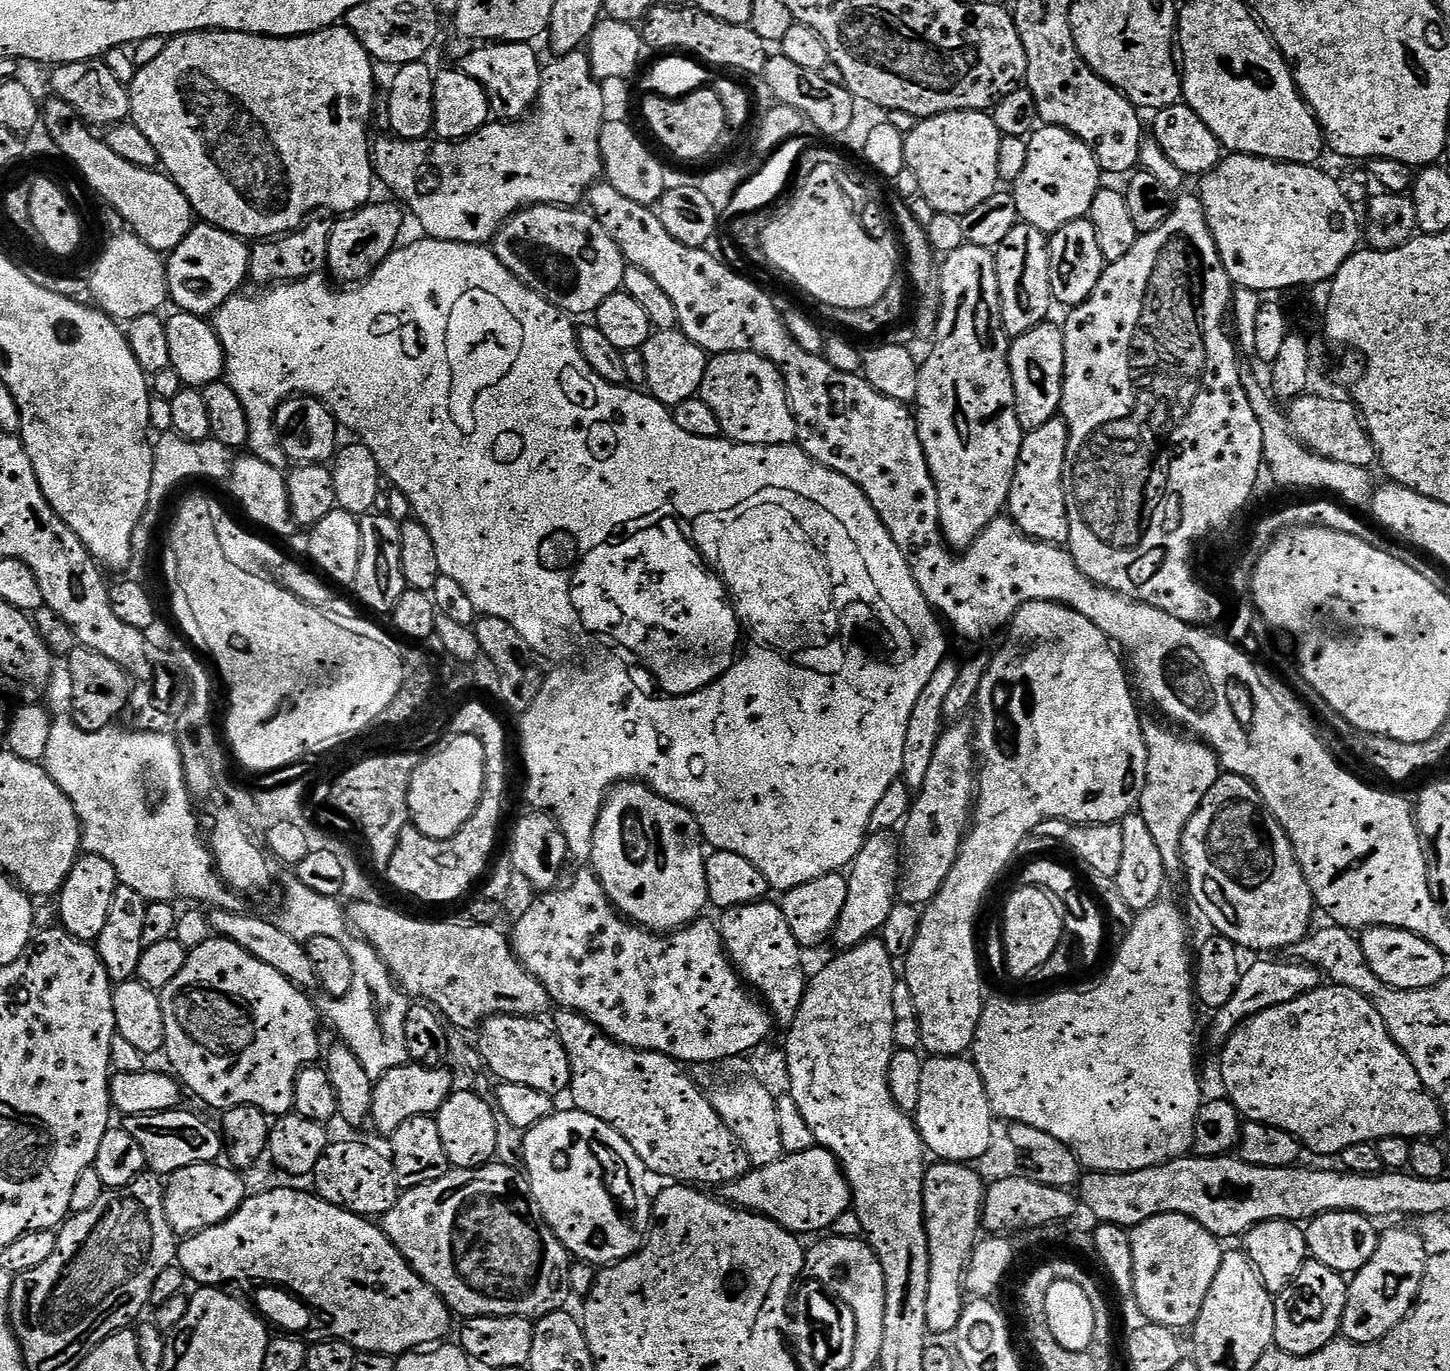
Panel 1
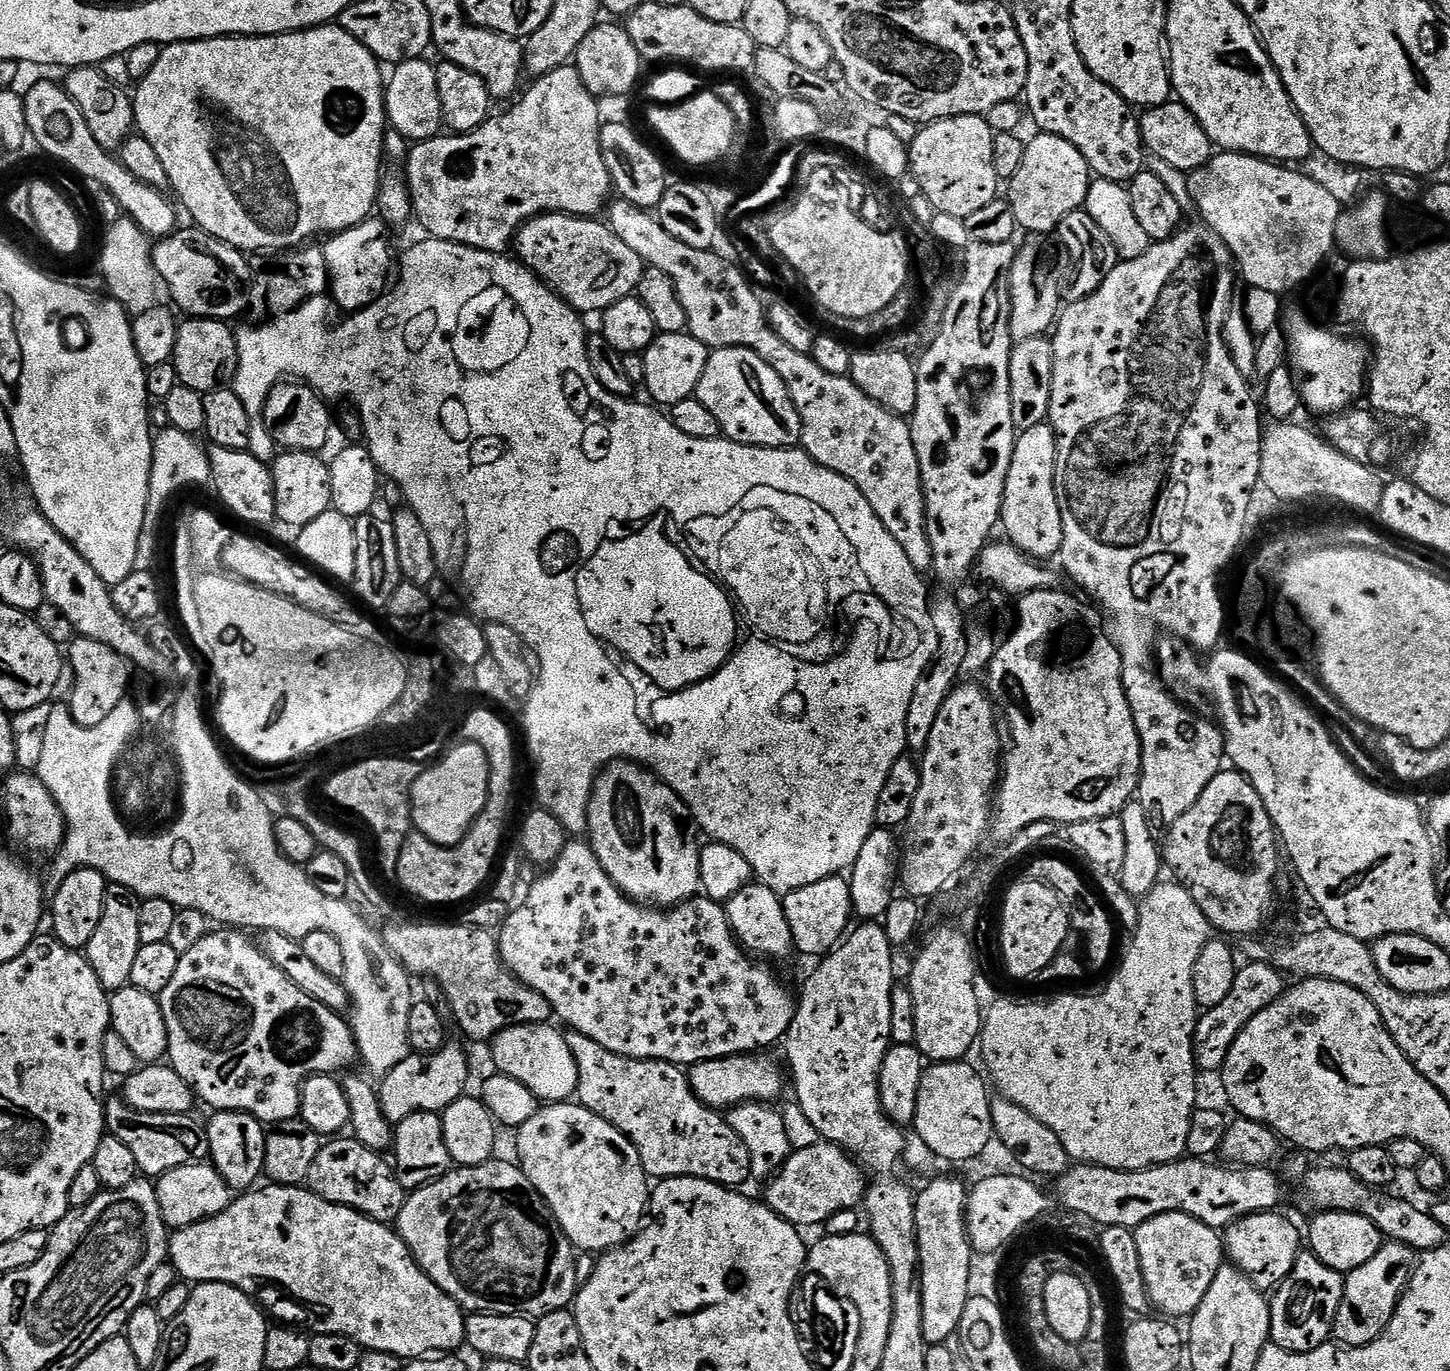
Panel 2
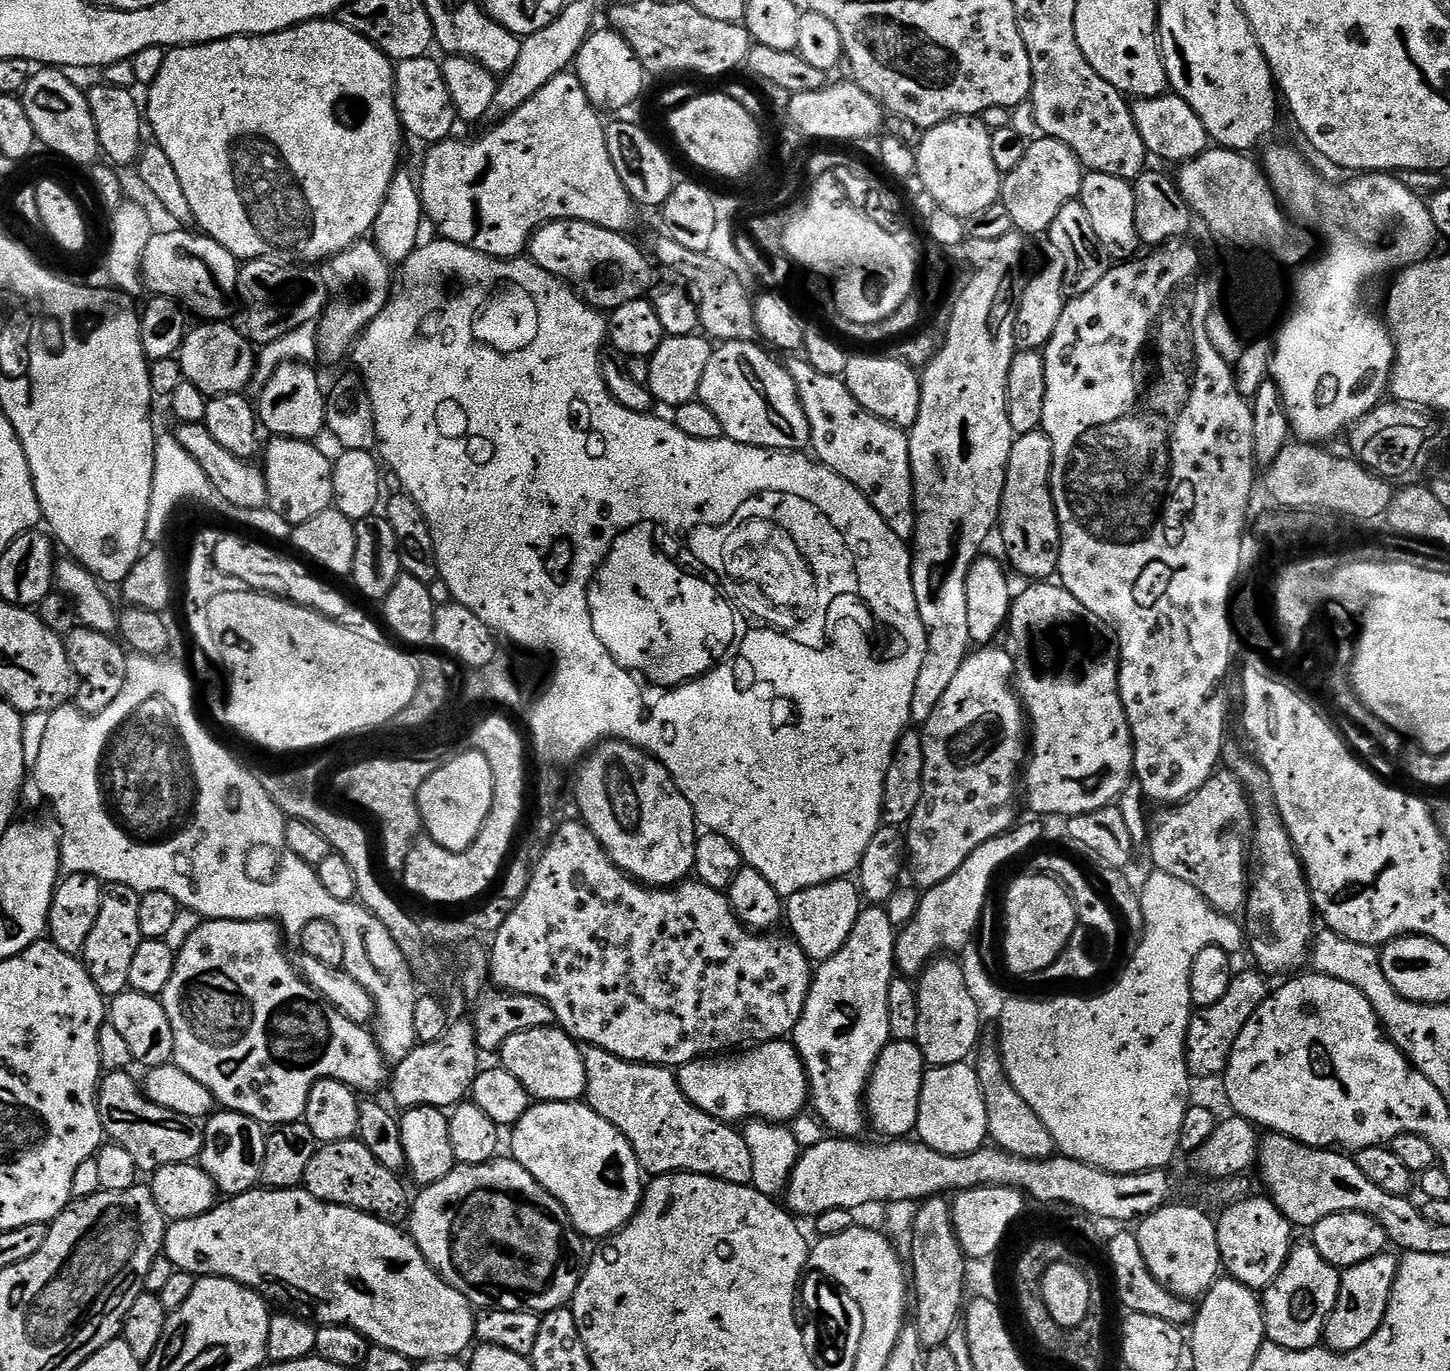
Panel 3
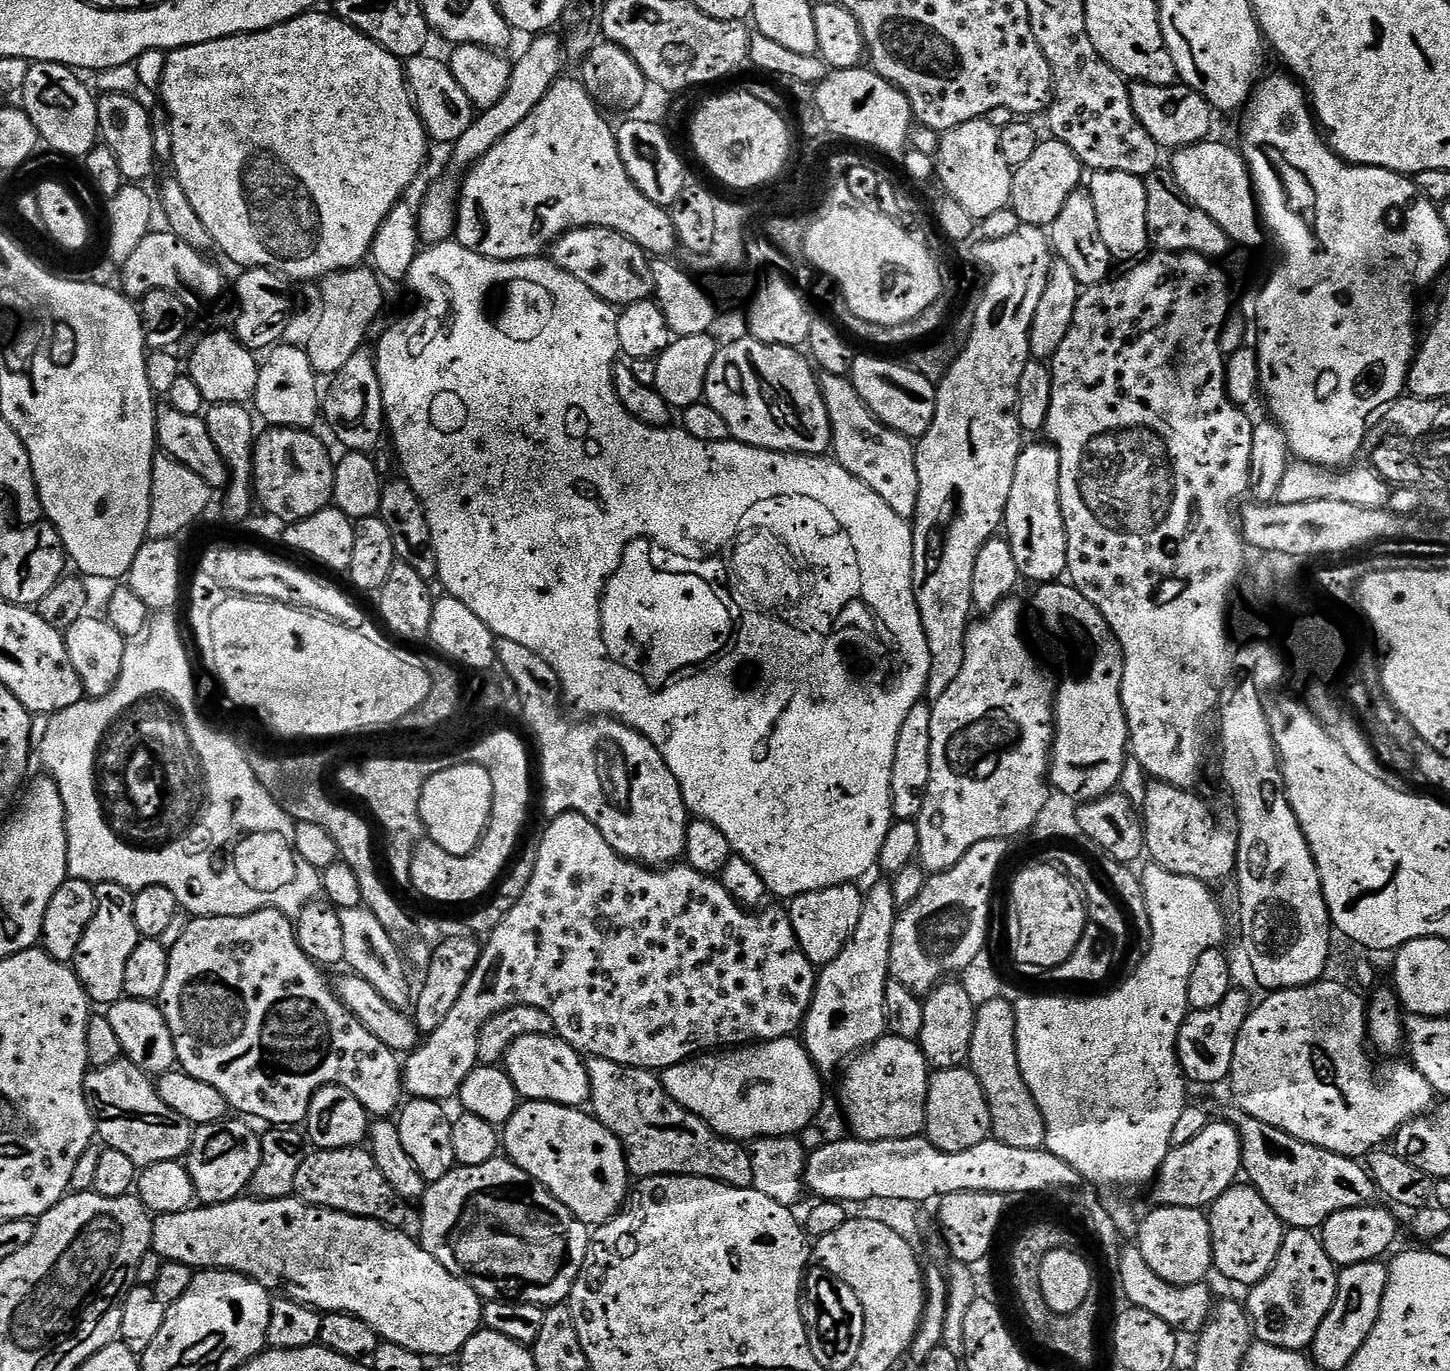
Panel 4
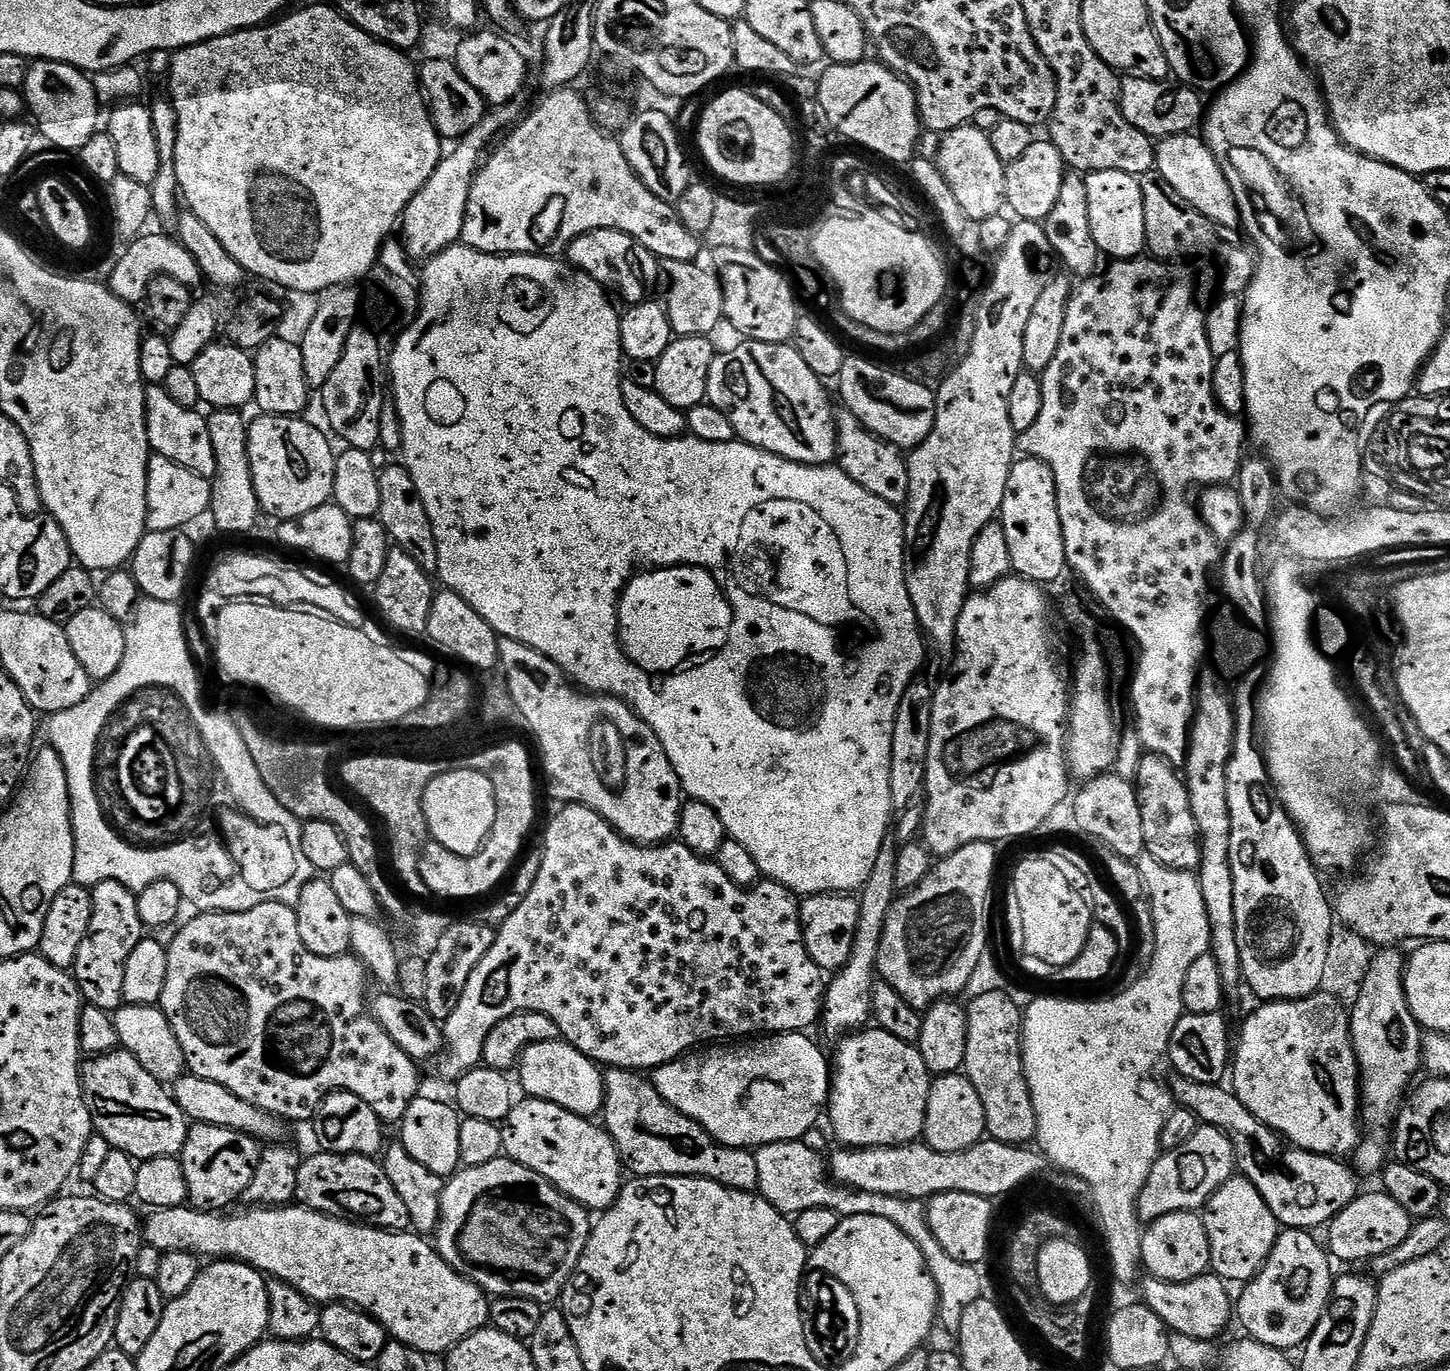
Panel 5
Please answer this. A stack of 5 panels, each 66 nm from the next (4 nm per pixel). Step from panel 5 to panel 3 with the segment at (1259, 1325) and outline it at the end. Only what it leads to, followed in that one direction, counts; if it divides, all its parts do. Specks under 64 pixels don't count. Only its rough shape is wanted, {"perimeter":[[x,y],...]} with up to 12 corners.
{"perimeter":[[1297,1243],[1263,1289],[1264,1330],[1315,1348],[1336,1308],[1340,1272]]}

